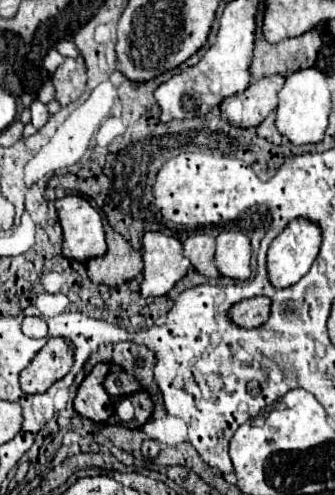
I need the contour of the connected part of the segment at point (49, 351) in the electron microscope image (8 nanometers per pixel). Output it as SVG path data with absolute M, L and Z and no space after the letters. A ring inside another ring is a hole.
M49 338L33 362L21 372L21 388L29 394L49 390L49 386L61 380L73 366L73 346L63 338Z

